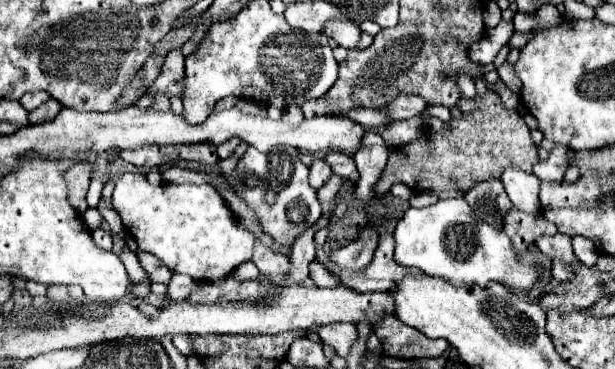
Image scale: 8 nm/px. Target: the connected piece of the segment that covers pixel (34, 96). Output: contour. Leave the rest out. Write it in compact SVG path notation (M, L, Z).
M34 90L34 92L28 92L28 94L24 94L18 102L28 110L28 112L32 112L34 108L38 108L40 104L44 104L46 100L50 98L50 94L48 92L42 92L42 90Z

